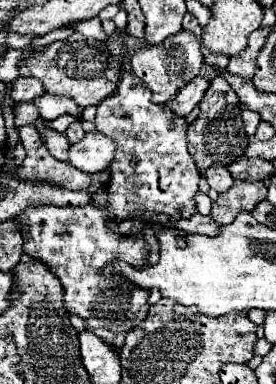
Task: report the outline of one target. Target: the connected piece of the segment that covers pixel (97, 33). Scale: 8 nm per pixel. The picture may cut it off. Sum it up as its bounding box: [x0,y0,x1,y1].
[73,17,109,41]

